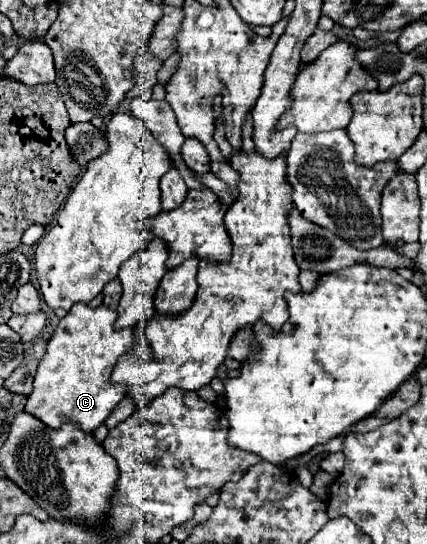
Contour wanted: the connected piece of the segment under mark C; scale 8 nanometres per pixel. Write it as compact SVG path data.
M77 303L57 325L53 337L47 343L47 353L41 359L37 373L33 377L33 391L27 397L25 411L37 417L41 423L45 423L49 429L59 429L63 423L77 423L83 431L93 433L117 407L117 403L125 397L123 387L111 385L109 377L113 371L113 365L123 353L129 353L133 343L135 343L135 331L133 329L123 329L115 331L113 323L117 319L117 313L107 309L105 305L91 309L85 303Z

